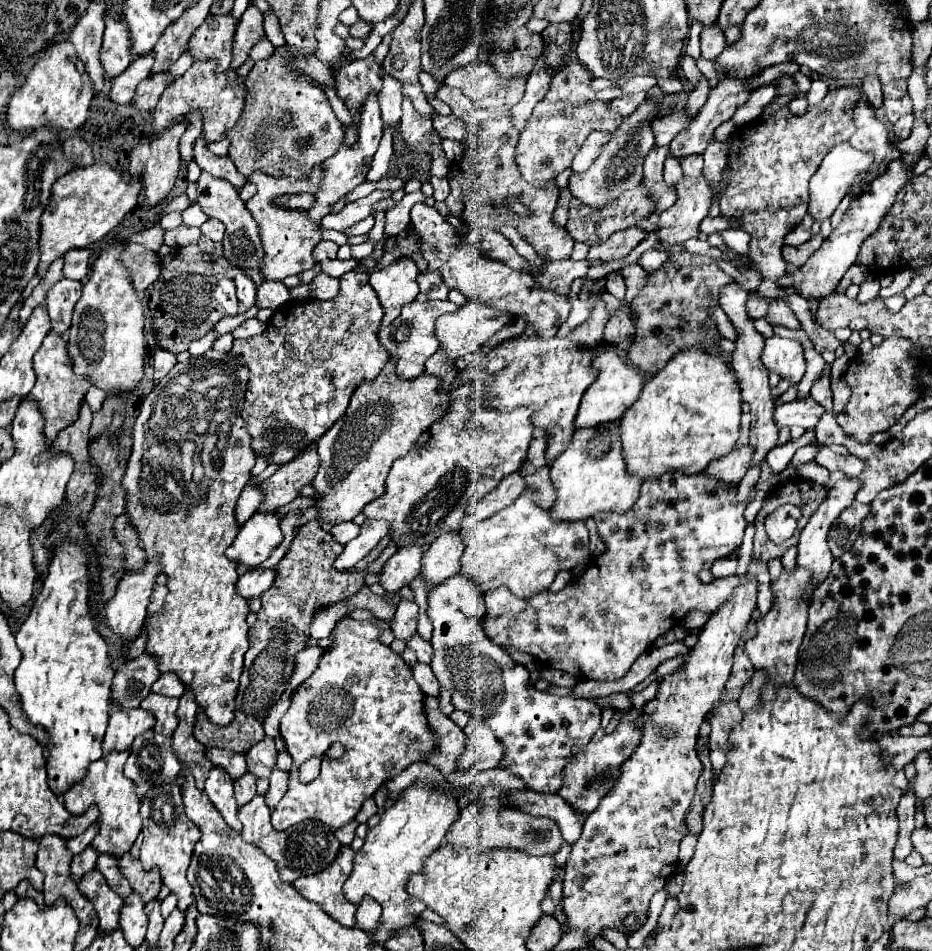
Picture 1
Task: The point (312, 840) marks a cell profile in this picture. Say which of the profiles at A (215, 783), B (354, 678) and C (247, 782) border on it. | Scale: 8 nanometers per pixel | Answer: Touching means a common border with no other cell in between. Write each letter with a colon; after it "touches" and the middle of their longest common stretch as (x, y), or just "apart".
A: touches (239, 820)
B: touches (298, 824)
C: touches (247, 802)

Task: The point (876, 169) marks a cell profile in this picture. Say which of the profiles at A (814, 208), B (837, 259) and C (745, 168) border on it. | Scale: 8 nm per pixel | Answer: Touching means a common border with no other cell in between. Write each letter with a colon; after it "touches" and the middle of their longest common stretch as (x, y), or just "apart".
A: touches (867, 167)
B: touches (877, 177)
C: touches (853, 119)

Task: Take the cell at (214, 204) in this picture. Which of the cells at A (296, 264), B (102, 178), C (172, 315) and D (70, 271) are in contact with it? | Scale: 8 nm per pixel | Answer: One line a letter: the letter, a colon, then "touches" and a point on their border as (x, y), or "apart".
A: touches (258, 233)
B: apart
C: touches (225, 257)
D: apart

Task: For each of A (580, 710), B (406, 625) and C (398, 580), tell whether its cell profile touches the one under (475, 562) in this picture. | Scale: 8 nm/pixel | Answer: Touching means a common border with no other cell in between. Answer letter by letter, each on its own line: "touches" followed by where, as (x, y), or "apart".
A: touches (473, 582)
B: apart
C: apart

